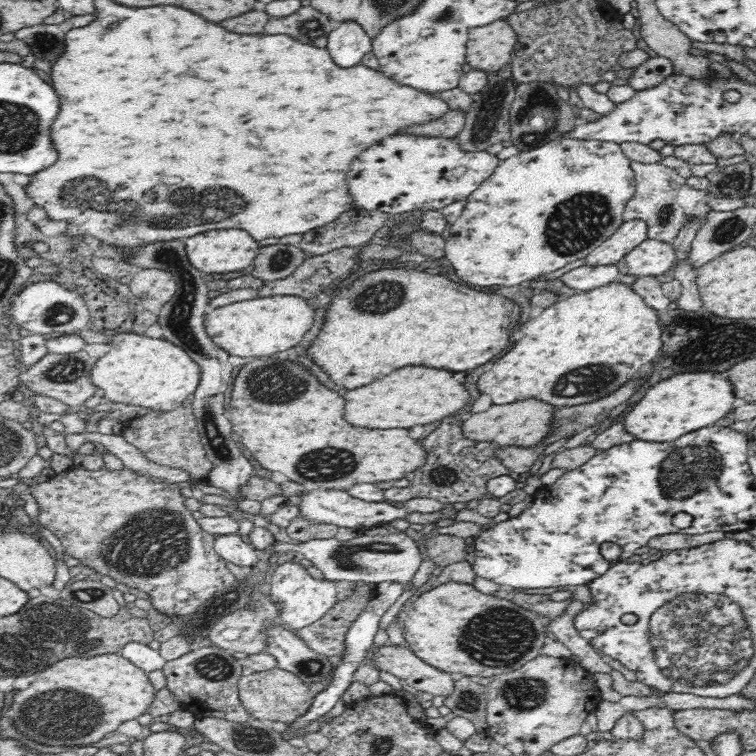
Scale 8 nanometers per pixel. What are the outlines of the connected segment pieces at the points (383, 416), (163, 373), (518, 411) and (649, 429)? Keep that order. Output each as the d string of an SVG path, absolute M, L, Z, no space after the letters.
M406 366L402 370L394 370L386 378L372 382L370 386L362 386L358 390L350 390L344 394L346 422L360 428L410 428L424 426L436 420L442 420L460 408L464 408L471 398L466 388L454 380L454 376L446 370L432 370L422 366Z
M125 333L118 334L110 346L110 352L96 361L89 376L95 388L104 390L103 401L168 413L185 402L198 386L200 367L185 350L165 339Z
M529 399L508 405L492 405L486 412L472 414L467 420L459 423L462 424L463 438L472 442L490 442L502 447L532 446L540 442L549 433L550 417L554 416L555 409L550 405Z
M680 372L672 374L672 377L668 376L666 380L656 379L623 415L623 429L633 436L633 440L672 442L683 434L714 425L714 422L718 422L732 410L736 400L733 384L726 379L726 376L720 376L720 374L718 372Z

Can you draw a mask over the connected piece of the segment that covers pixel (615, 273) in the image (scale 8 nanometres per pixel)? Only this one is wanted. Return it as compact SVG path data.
M583 265L562 274L559 280L564 286L584 293L617 282L621 277L617 265L602 267L586 267Z

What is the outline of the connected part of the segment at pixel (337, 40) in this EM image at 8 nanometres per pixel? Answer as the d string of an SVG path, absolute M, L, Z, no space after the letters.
M342 22L328 36L328 52L336 66L360 66L362 58L372 51L372 40L360 24Z

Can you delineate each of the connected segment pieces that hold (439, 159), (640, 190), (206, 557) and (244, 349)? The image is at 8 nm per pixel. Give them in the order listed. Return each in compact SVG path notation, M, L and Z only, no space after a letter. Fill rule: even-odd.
M392 134L368 146L350 162L346 186L353 208L402 214L428 212L465 200L488 178L501 160L485 150L466 151L457 137Z
M632 162L631 167L636 177L636 192L626 204L623 219L624 222L630 222L630 220L645 222L648 239L671 244L686 225L688 218L695 220L701 227L706 216L714 211L708 203L711 197L710 192L688 186L686 179L678 170L660 165L660 163Z
M74 467L68 471L61 472L60 474L50 477L48 480L35 484L29 487L29 492L34 496L39 506L39 513L37 520L41 526L53 532L60 540L64 551L69 557L80 560L85 566L89 566L90 569L100 572L100 574L108 574L116 582L122 582L128 587L138 587L144 594L148 594L148 601L154 610L166 614L172 618L180 616L188 616L192 614L196 609L204 606L210 598L216 596L216 593L226 591L230 588L234 582L234 575L226 568L226 561L220 557L215 550L215 538L212 534L205 533L198 527L191 512L184 507L182 502L185 500L180 495L180 488L177 484L170 484L166 481L154 481L150 480L146 476L138 476L134 474L130 469L124 468L123 471L108 471L102 469L101 471L86 471L80 468Z
M294 296L265 297L209 309L204 319L206 335L230 356L262 358L284 355L286 350L299 344L313 326L316 306L305 301Z

